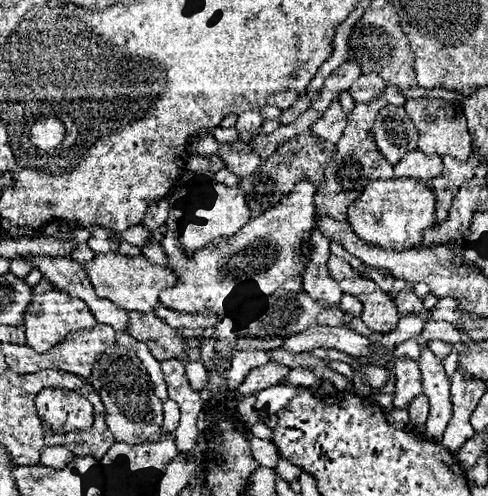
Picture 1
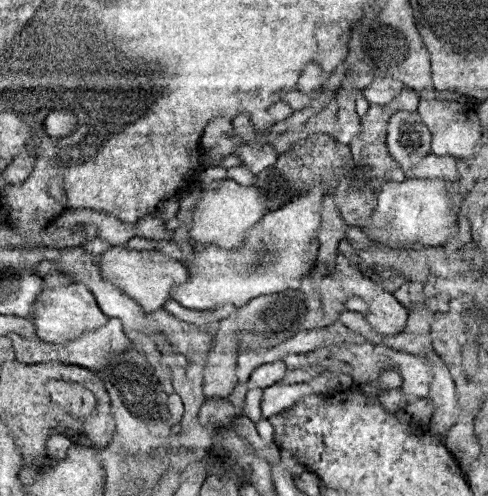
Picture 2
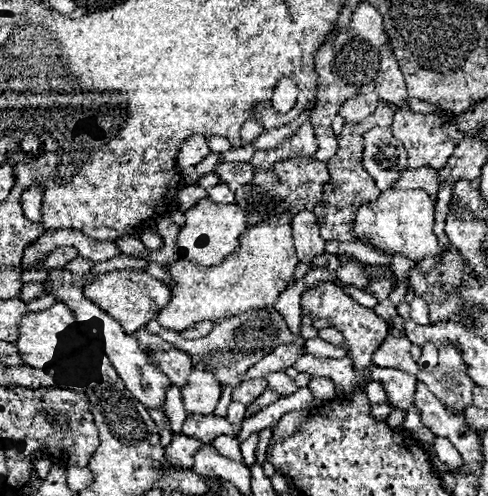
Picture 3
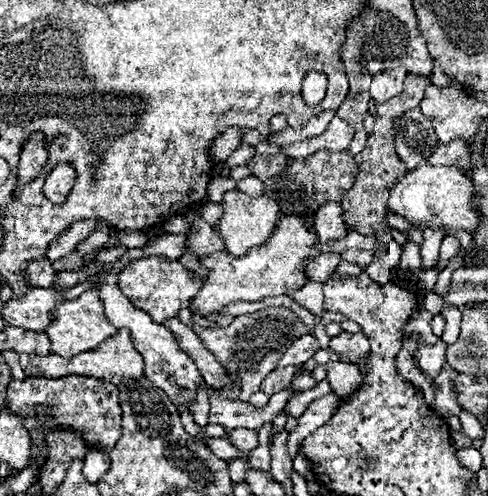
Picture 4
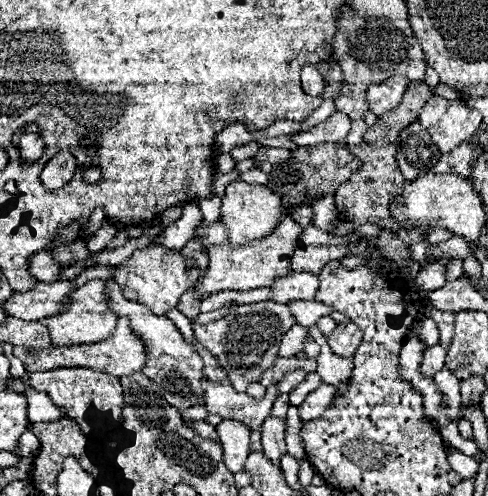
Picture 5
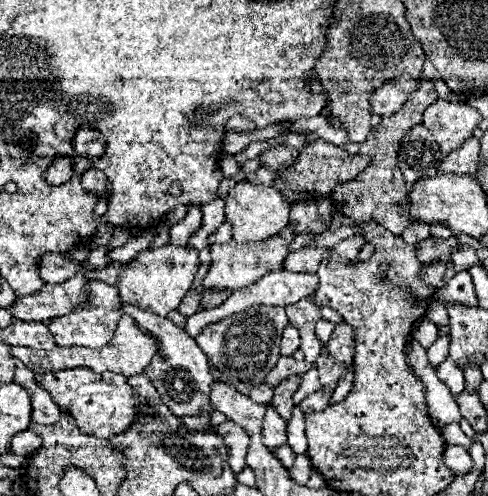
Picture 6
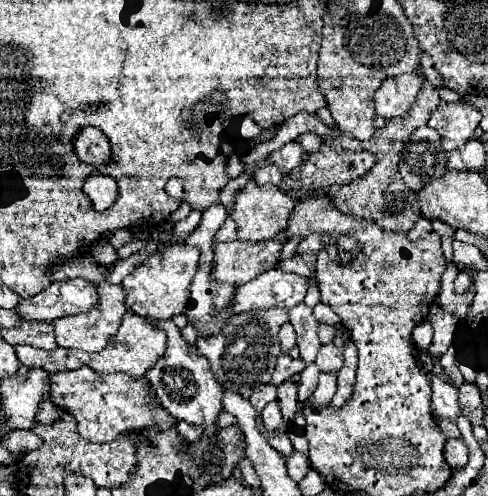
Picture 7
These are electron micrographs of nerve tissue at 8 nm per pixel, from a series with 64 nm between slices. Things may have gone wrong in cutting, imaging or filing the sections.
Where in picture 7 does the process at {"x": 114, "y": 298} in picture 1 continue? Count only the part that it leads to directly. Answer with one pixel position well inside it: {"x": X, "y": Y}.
{"x": 160, "y": 287}

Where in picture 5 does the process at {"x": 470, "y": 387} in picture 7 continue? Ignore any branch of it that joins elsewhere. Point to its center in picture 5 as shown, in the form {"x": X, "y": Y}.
{"x": 475, "y": 416}

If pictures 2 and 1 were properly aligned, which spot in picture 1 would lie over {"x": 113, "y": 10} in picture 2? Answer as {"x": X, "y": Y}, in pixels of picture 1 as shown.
{"x": 96, "y": 18}

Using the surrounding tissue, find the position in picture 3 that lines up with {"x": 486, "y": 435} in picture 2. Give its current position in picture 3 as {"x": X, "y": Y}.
{"x": 468, "y": 447}

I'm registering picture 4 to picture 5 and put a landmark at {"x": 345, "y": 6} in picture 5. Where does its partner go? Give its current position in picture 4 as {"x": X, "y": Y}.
{"x": 347, "y": 14}

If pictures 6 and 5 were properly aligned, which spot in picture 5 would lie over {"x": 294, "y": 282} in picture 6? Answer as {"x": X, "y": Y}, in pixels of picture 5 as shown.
{"x": 294, "y": 282}

